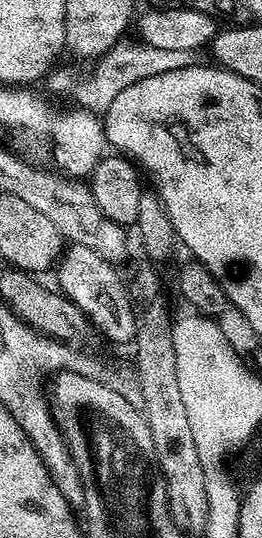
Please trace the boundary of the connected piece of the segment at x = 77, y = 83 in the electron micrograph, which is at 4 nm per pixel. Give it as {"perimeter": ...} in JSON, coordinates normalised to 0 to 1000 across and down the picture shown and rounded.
{"perimeter":[[[458,76],[435,82],[359,119],[363,128],[317,136],[279,121],[221,119],[198,126],[172,143],[176,171],[198,178],[225,178],[286,188],[290,197],[313,204],[359,206],[385,214],[408,206],[447,175],[485,165],[492,158],[519,156],[553,143],[599,143],[615,136],[645,136],[660,128],[706,128],[748,123],[752,102],[740,95],[706,91],[584,91],[565,80],[515,76]]]}

